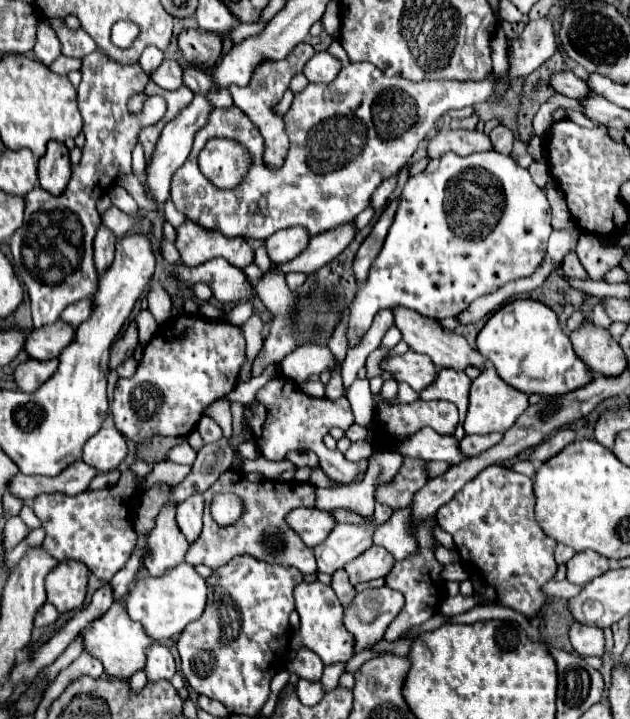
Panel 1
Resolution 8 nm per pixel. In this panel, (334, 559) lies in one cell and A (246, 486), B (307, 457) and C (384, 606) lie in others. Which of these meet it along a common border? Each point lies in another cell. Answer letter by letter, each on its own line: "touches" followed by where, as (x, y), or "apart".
A: touches (315, 559)
B: apart
C: apart

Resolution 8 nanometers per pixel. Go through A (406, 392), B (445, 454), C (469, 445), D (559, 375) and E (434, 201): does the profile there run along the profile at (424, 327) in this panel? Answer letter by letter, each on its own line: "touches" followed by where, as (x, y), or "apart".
A: apart
B: apart
C: apart
D: touches (482, 355)
E: touches (416, 311)

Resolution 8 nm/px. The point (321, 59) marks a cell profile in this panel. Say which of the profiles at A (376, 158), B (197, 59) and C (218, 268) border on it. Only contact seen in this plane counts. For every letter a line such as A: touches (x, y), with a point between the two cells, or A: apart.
A: touches (326, 83)
B: apart
C: apart

